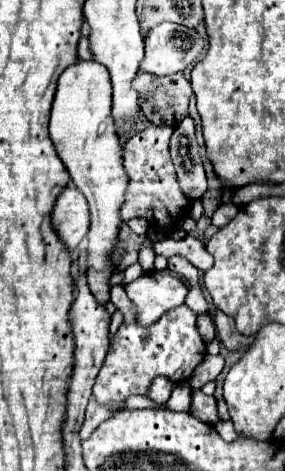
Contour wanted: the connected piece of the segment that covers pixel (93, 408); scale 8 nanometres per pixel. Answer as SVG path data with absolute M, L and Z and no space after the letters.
M88 404L86 408L86 420L80 428L80 438L86 440L92 434L92 428L98 428L104 420L108 420L114 412L110 408L104 408L104 404Z

